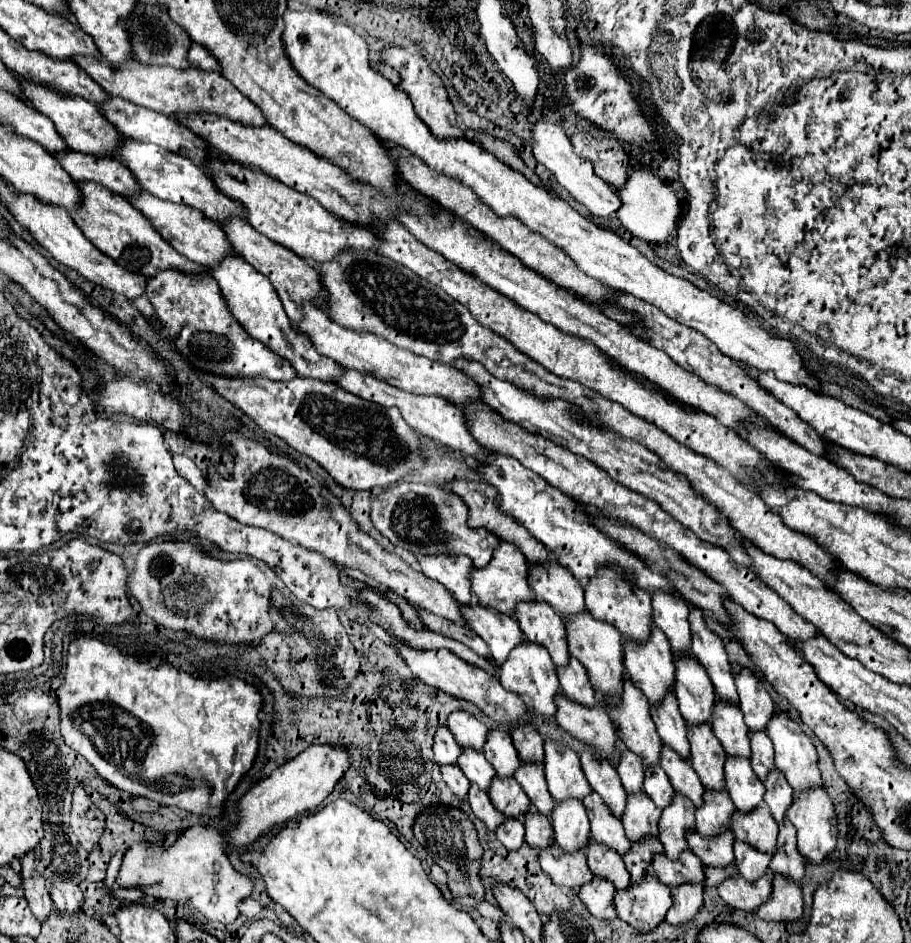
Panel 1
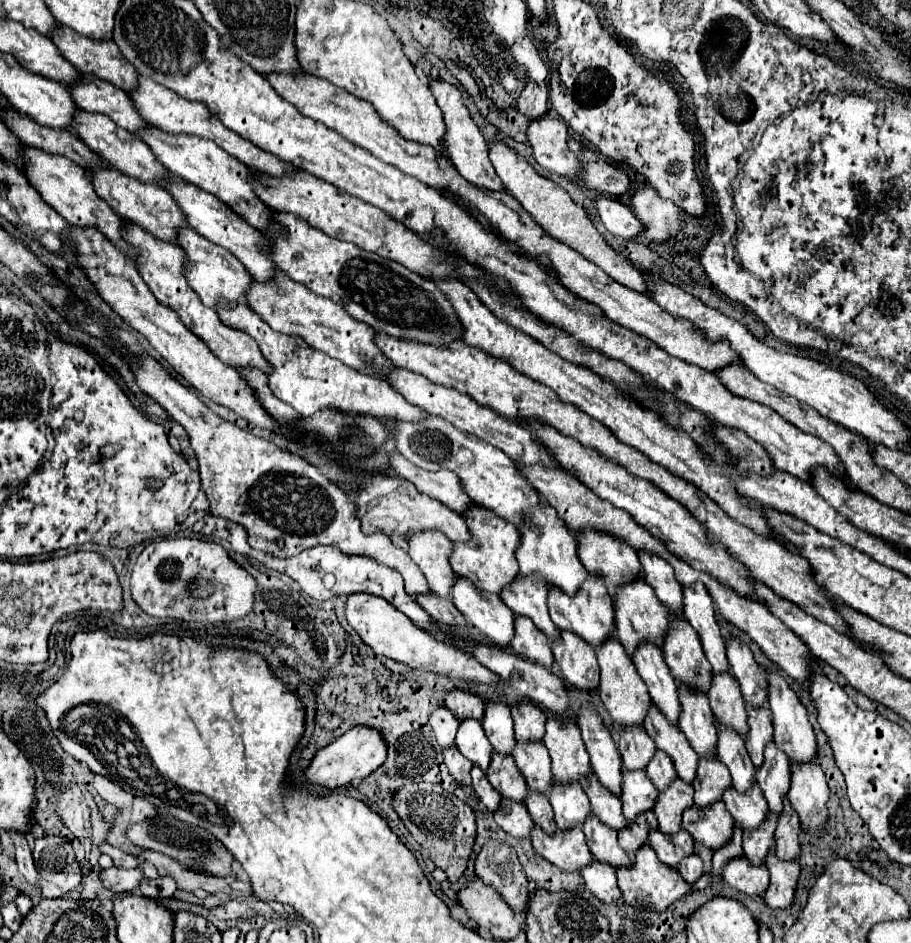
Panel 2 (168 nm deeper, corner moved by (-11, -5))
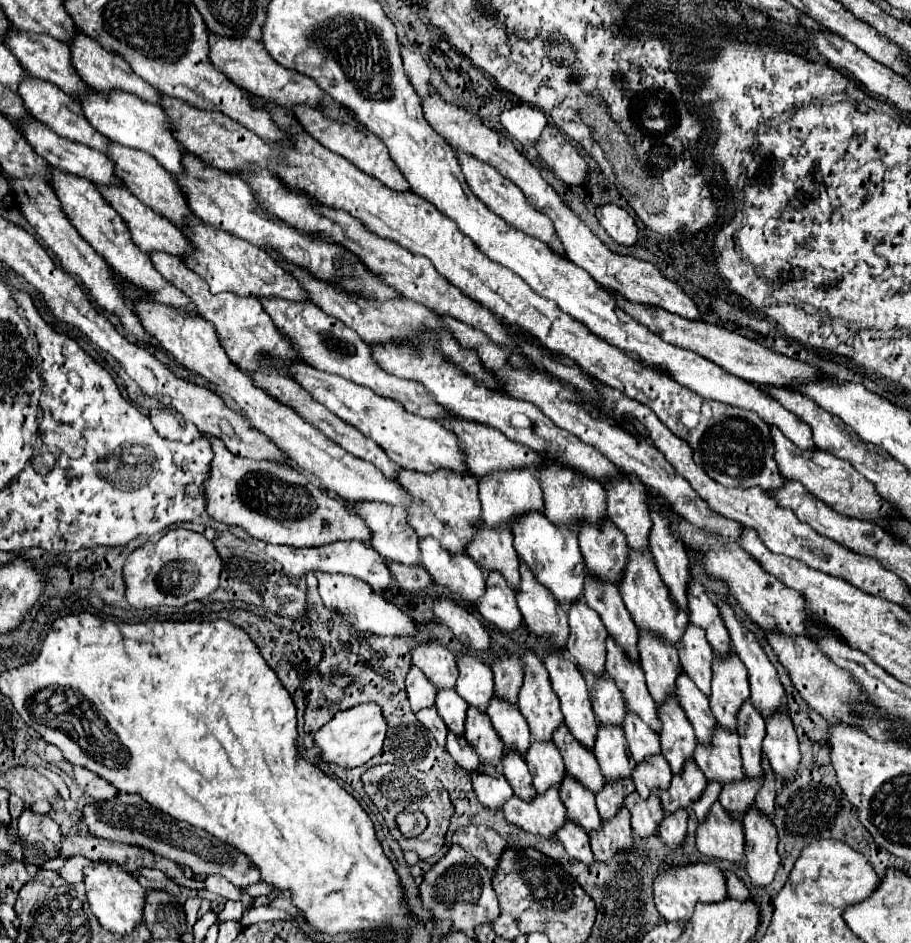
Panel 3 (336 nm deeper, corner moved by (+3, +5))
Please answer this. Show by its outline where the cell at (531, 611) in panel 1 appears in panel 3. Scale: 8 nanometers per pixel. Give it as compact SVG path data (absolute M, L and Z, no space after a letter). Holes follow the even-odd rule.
M482 521L478 537L466 545L466 553L484 569L500 571L512 589L518 587L518 555L512 547L512 533L508 529L490 529Z

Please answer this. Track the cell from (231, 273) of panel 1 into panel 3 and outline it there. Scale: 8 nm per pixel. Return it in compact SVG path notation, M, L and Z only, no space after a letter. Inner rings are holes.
M96 185L96 189L98 189L98 193L102 193L106 203L110 207L114 207L114 211L122 217L122 221L126 221L126 227L130 229L132 241L134 241L134 245L138 245L140 251L144 251L144 253L164 251L164 253L170 253L176 257L182 257L186 251L192 251L192 245L184 239L184 235L180 233L180 229L172 221L168 221L166 217L162 217L156 211L152 211L150 207L146 207L128 189L118 187L118 185Z

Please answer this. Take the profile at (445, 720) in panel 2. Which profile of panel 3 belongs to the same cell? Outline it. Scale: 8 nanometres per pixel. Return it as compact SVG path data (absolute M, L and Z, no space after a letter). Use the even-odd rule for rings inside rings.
M412 665L410 671L408 671L406 695L408 695L408 701L412 705L412 711L418 711L418 709L434 705L436 689L434 689L434 685L430 685L426 675L416 665Z

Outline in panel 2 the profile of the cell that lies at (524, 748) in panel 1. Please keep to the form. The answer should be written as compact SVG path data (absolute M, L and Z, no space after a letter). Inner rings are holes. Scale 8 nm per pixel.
M518 703L512 707L516 741L520 743L542 743L546 715L534 703Z

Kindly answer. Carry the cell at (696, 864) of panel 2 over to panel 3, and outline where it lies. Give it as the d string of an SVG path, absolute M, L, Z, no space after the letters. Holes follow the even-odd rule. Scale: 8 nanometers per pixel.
M678 809L678 813L666 813L664 811L664 819L660 825L660 837L664 839L666 845L676 847L684 841L686 837L686 821L688 821L688 811L686 809Z

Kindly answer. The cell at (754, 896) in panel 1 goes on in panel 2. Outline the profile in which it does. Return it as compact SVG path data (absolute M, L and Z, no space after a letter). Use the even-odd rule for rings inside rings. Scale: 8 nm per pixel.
M740 857L736 861L730 861L722 869L724 881L734 887L736 891L748 895L748 897L762 897L764 891L768 891L770 875L764 865L756 867L746 857Z

